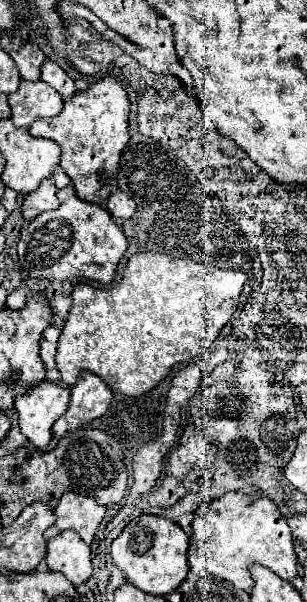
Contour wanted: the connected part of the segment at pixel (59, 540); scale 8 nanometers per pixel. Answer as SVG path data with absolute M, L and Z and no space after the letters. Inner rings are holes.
M65 530L47 542L47 566L65 574L75 586L91 576L91 550L73 530Z

